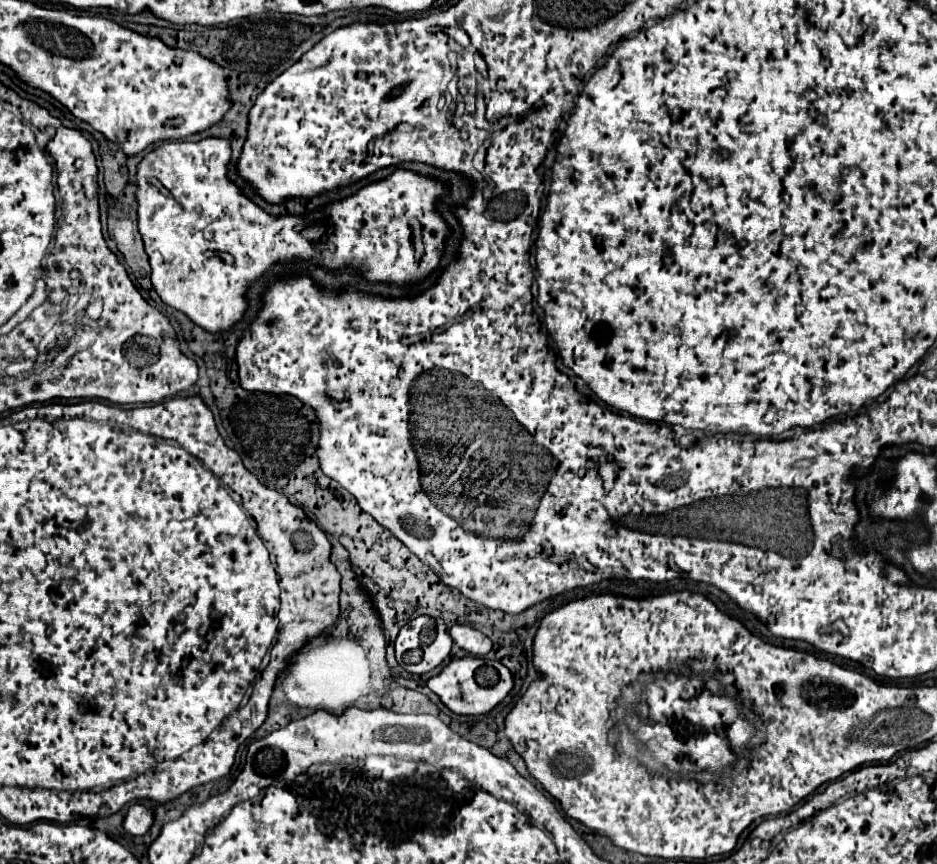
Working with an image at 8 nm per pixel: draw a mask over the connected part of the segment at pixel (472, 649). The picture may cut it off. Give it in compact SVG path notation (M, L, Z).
M454 624L450 628L450 636L452 640L466 652L474 654L474 656L484 656L492 650L492 642L488 636L484 636L482 632L470 628L470 626L460 626L460 624Z

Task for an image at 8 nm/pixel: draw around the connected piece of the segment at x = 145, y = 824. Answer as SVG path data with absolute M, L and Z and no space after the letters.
M132 804L124 816L122 828L132 836L144 836L154 822L154 810L142 804Z

